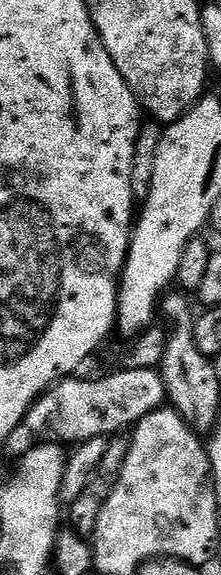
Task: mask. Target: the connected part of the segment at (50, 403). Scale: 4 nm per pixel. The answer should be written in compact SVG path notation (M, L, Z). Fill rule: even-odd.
M117 368L115 372L110 374L109 377L100 377L97 381L76 381L77 379L57 381L48 392L43 393L30 407L26 418L26 429L29 429L32 433L37 433L40 436L37 438L75 447L80 442L95 437L108 439L121 431L131 430L139 421L146 419L146 415L165 408L164 384L156 369Z

